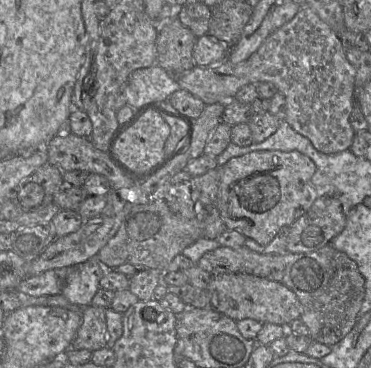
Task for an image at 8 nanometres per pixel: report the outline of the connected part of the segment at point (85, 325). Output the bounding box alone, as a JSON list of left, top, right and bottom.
[71,305,107,352]

